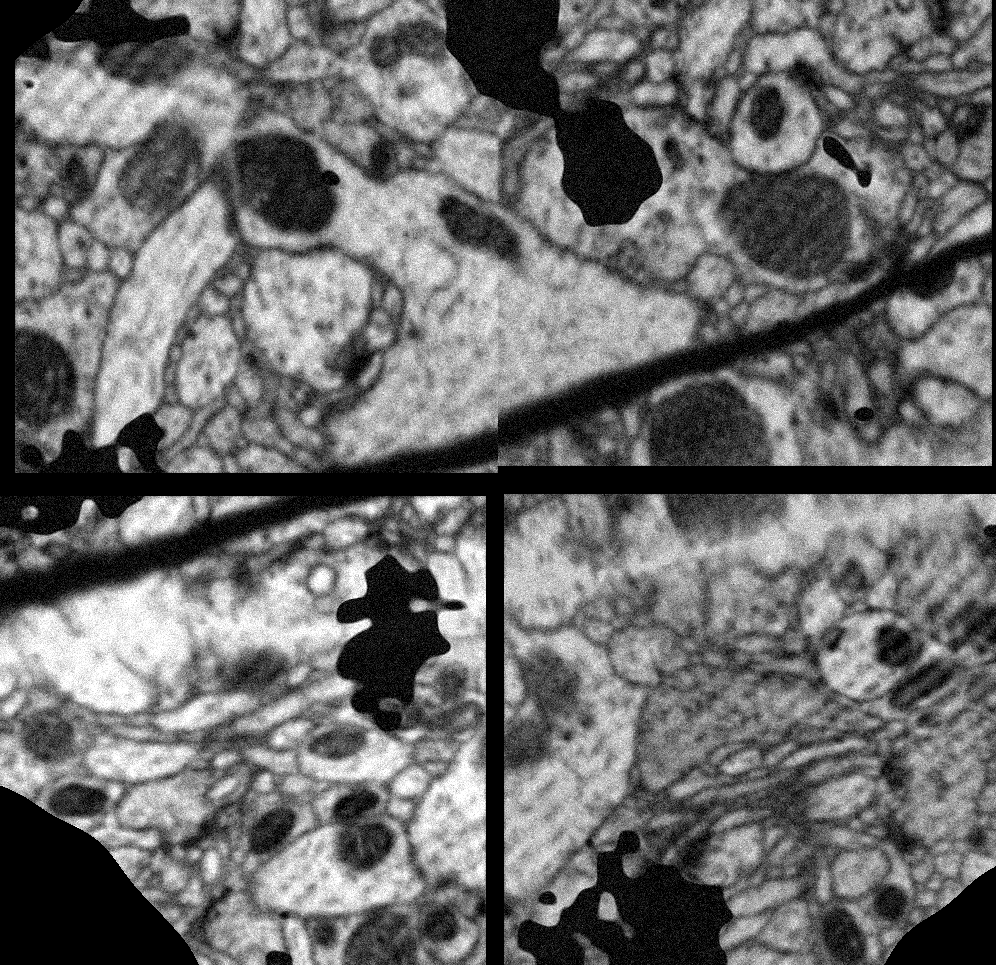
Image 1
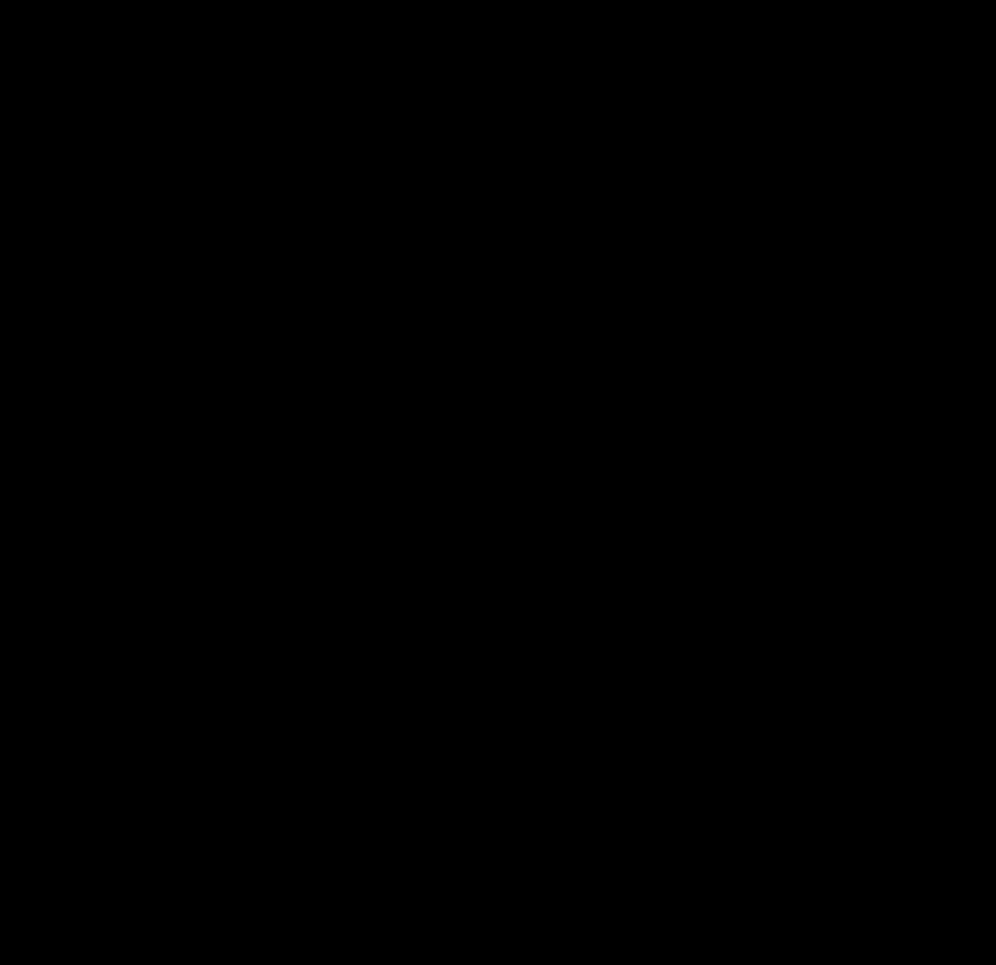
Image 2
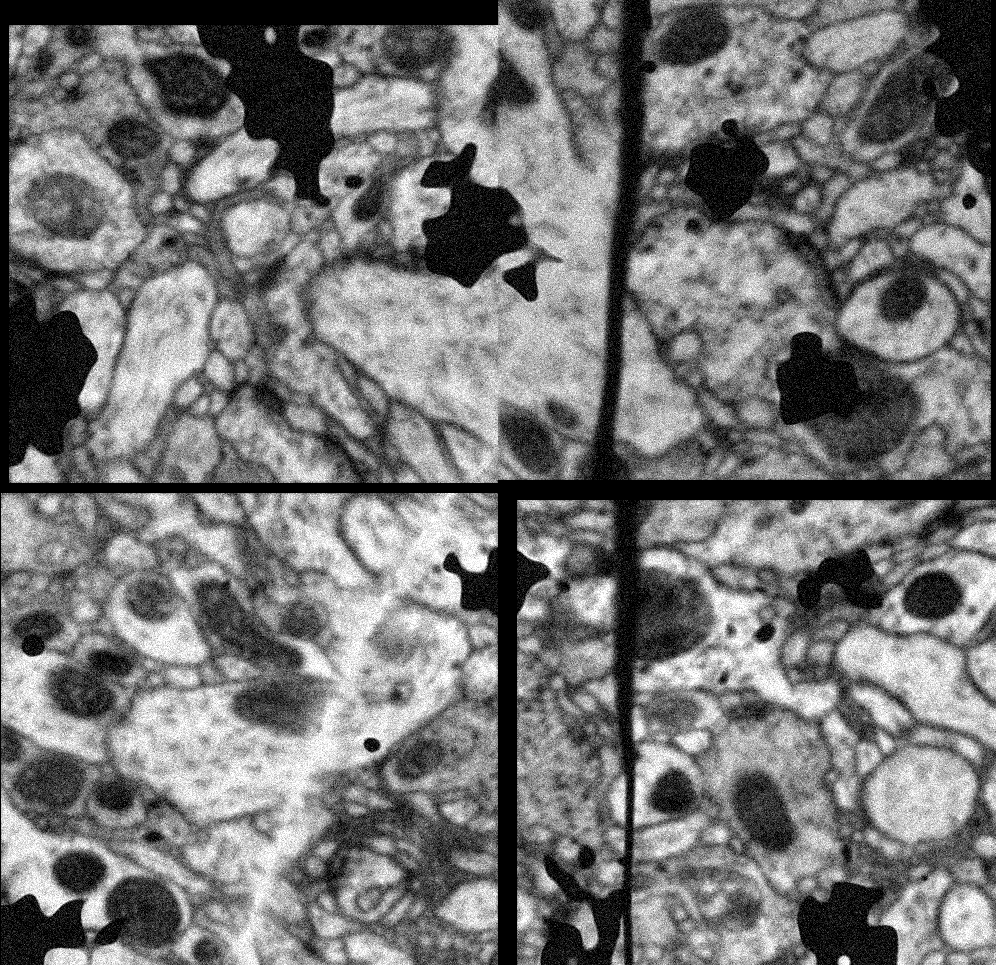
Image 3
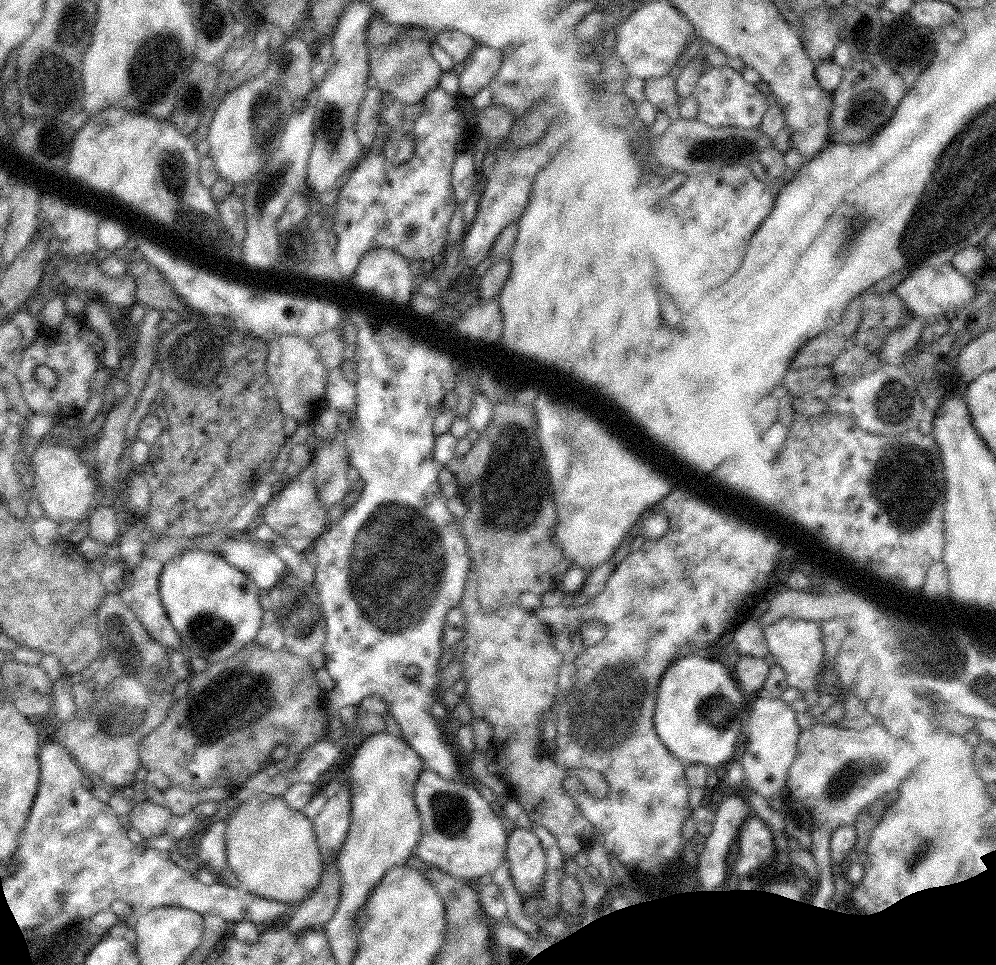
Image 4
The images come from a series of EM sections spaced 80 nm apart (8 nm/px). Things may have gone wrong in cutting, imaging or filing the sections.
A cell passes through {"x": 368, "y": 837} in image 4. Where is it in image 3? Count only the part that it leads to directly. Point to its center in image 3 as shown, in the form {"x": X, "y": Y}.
{"x": 933, "y": 678}

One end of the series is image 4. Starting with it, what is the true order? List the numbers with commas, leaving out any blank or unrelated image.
4, 3, 1

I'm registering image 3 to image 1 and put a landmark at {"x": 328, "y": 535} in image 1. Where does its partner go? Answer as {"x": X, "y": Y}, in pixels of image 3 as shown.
{"x": 307, "y": 411}

